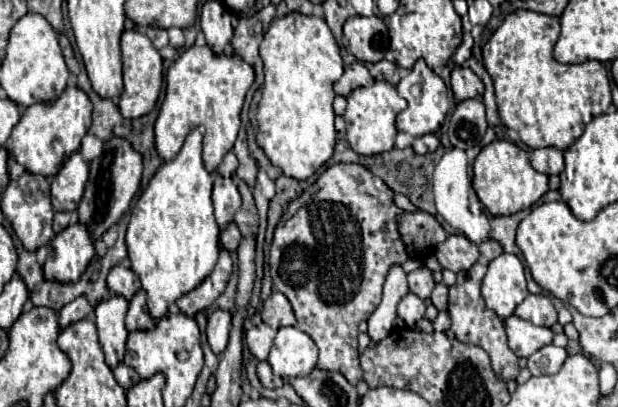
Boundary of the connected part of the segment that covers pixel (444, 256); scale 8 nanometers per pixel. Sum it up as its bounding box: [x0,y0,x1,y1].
[435,234,479,272]

